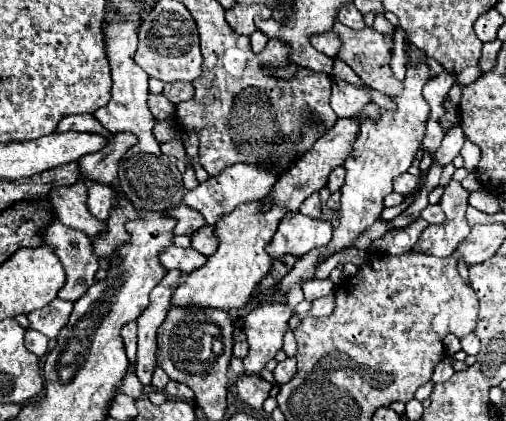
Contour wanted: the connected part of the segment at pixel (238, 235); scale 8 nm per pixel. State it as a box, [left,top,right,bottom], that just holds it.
[173,199,287,311]

